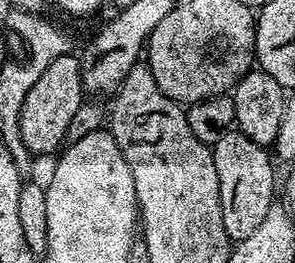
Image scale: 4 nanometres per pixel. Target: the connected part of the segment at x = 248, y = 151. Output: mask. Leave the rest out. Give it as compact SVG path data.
M237 128L227 130L221 140L213 143L211 155L213 164L217 164L217 184L221 188L221 220L225 223L225 232L232 243L237 243L245 240L245 236L261 225L261 220L265 220L265 212L269 212L276 201L276 163L264 147L249 140L249 136Z

